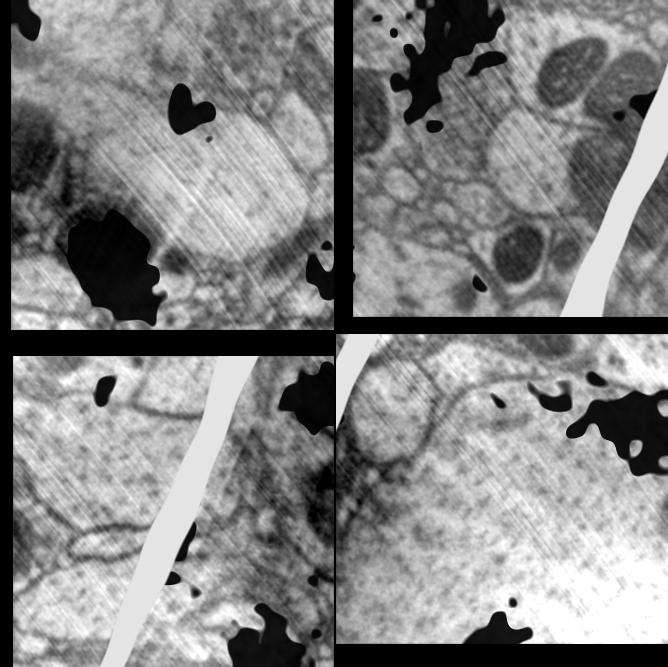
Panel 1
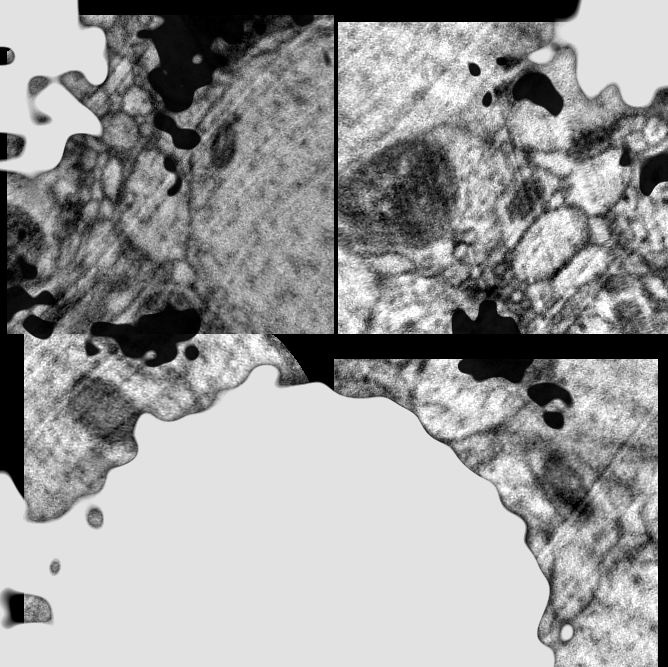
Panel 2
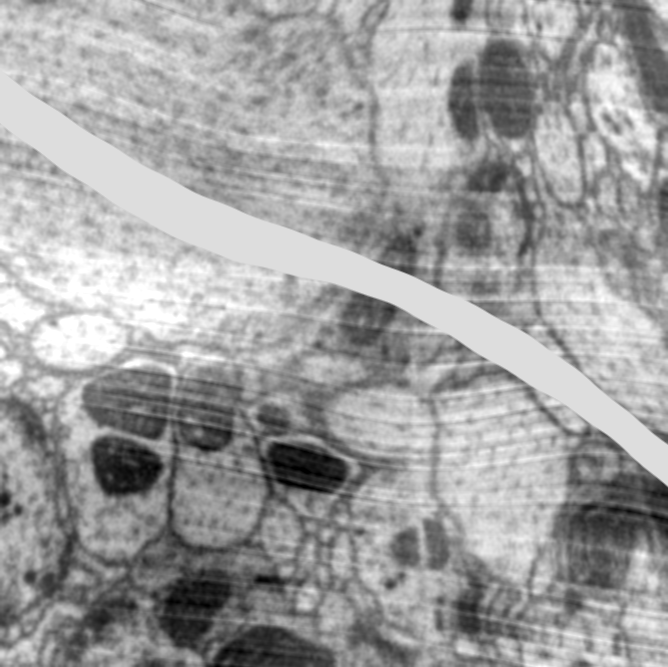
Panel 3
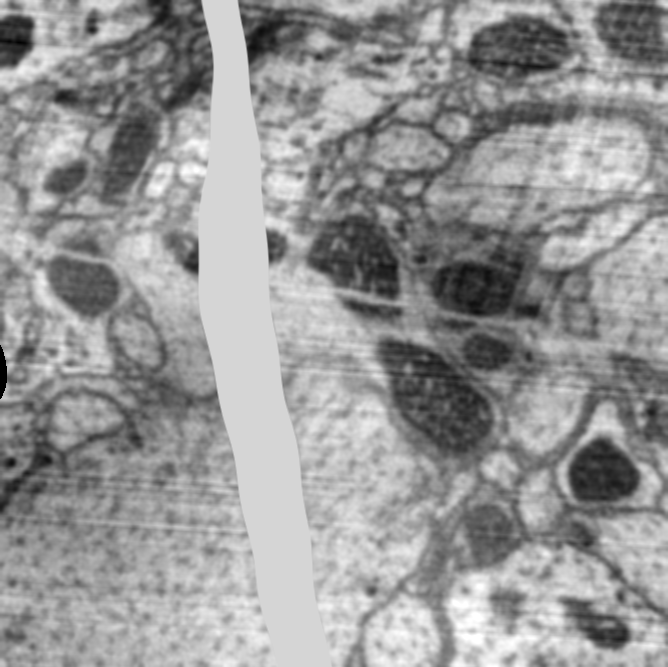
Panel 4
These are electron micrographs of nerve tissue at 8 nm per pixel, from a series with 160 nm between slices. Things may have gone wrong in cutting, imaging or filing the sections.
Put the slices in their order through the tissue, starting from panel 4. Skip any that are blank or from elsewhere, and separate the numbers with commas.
4, 3, 1, 2

